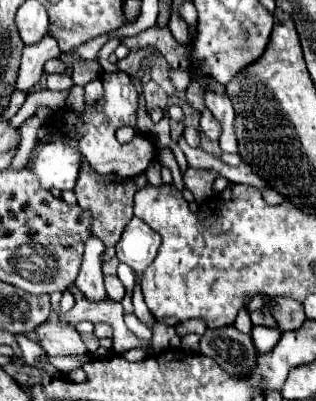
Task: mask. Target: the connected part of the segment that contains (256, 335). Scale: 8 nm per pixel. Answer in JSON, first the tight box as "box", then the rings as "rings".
{"box":[251,326,281,356],"rings":[[[253,326],[251,338],[253,338],[253,344],[255,344],[259,356],[265,356],[265,354],[269,354],[275,348],[275,344],[281,338],[281,332],[278,329],[265,326]]]}

